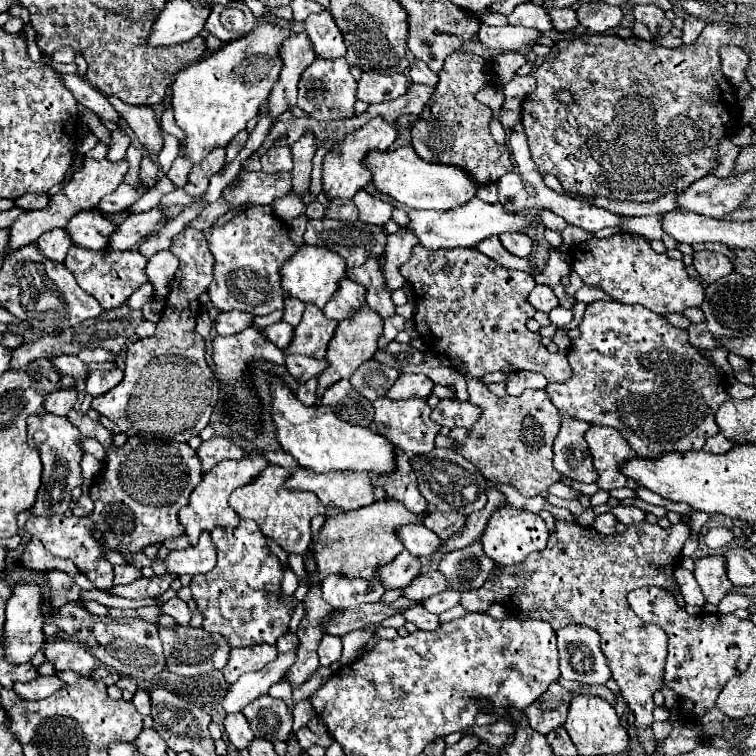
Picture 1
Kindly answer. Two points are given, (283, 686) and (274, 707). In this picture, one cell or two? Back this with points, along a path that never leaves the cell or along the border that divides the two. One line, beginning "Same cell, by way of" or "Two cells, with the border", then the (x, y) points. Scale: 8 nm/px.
Two cells, with the border (267, 694), (269, 696), (273, 696), (274, 698), (276, 697), (281, 698), (281, 700), (284, 700), (287, 704), (289, 714), (293, 716)

